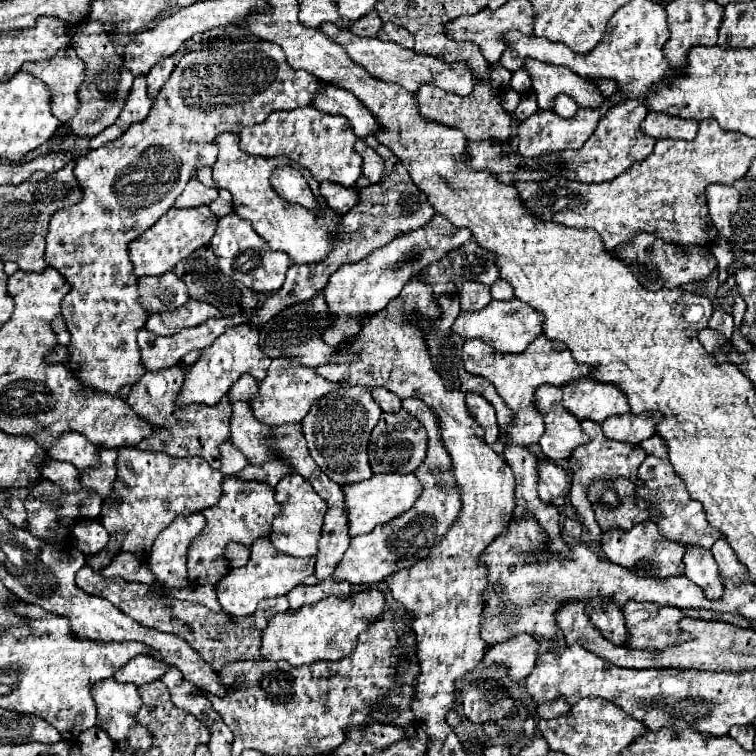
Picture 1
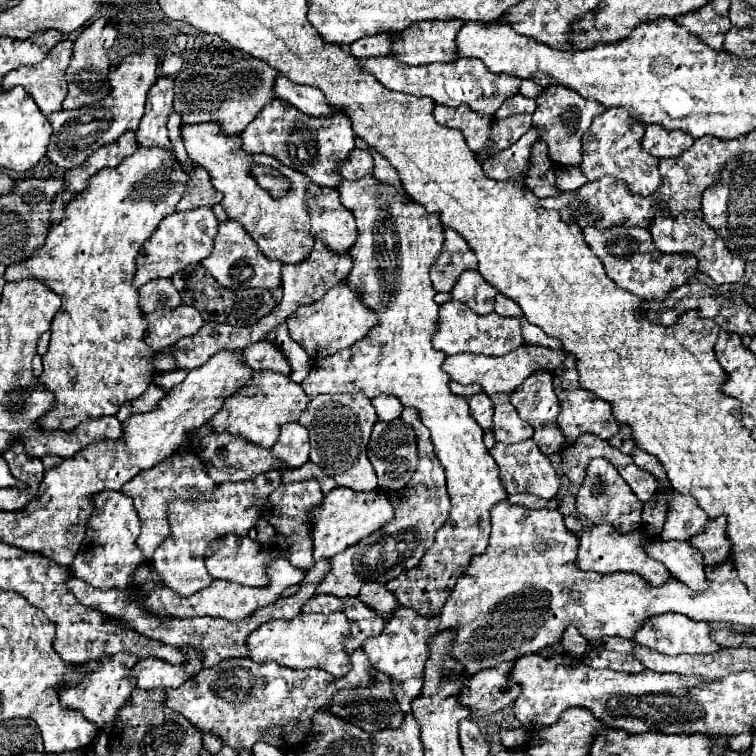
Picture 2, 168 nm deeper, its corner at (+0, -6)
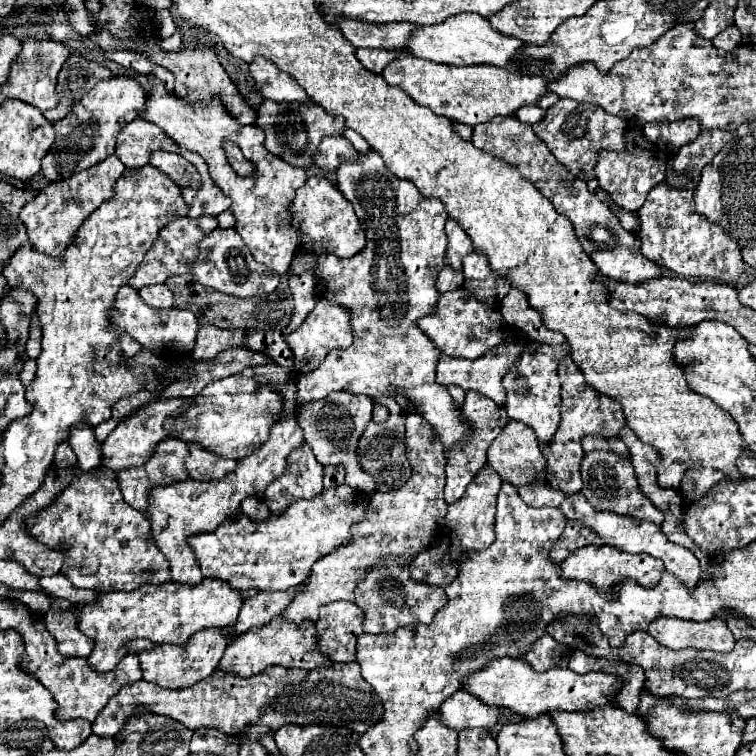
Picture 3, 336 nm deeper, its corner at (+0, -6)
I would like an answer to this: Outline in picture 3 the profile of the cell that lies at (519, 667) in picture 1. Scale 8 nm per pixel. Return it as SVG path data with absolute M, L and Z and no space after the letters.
M461 689L453 697L449 697L441 709L441 721L451 727L451 729L467 729L467 727L481 727L481 729L491 729L499 715L501 709L495 705L485 705L479 697L473 697L469 691Z

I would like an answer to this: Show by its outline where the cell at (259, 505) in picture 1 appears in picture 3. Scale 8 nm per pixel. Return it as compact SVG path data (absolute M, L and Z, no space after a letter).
M289 413L289 417L281 417L281 421L273 425L269 441L253 455L239 459L237 469L227 477L217 481L189 479L167 487L155 487L151 491L149 521L153 529L153 539L169 561L169 573L173 583L181 583L181 585L201 583L203 573L201 569L197 569L197 559L193 557L193 549L189 547L187 539L197 533L215 531L227 517L233 517L233 513L237 513L245 497L263 497L267 485L273 483L277 477L281 477L281 473L285 473L285 469L289 467L287 465L289 453L293 449L299 449L303 443L305 443L305 437L301 433L301 425L297 425L295 413Z

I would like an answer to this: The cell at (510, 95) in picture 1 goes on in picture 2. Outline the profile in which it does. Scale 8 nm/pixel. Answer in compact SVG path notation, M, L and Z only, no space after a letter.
M517 95L517 97L511 97L509 101L505 101L505 105L501 105L501 109L495 113L495 119L505 119L505 117L517 115L517 113L533 113L535 107L537 107L535 99Z

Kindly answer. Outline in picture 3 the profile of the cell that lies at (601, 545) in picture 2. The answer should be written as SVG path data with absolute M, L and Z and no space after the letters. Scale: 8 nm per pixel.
M585 545L577 551L573 551L563 563L563 577L565 579L577 579L577 581L587 581L591 585L595 585L597 589L611 589L611 585L619 583L621 579L635 579L639 581L639 585L643 587L651 587L659 581L661 573L663 573L663 565L661 561L657 561L655 557L649 555L631 555L625 551L619 551L613 545Z

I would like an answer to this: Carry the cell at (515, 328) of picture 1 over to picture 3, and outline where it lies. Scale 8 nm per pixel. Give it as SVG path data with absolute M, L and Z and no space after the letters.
M463 289L443 293L437 301L433 315L427 315L417 321L425 335L449 357L477 359L485 351L495 349L497 345L511 337L513 328L503 319L500 311L493 305L481 305L475 297L467 297L463 301Z

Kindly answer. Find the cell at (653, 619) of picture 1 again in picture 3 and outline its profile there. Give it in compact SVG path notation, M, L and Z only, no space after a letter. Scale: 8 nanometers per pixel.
M657 617L647 633L655 637L661 645L669 649L711 649L711 651L731 651L735 639L721 617L709 621L685 621L677 617Z

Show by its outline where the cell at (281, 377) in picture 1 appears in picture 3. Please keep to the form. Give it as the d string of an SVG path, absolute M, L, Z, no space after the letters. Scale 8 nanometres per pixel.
M241 371L227 379L207 385L191 405L185 407L185 415L177 421L169 419L165 429L183 441L197 441L205 449L229 457L241 459L249 457L253 449L259 449L269 439L269 429L273 427L273 415L281 413L281 397L273 389L261 389L253 381L253 371Z

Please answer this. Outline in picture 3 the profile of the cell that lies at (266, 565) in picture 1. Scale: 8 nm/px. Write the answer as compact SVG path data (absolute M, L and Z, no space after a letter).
M207 577L197 587L179 583L145 583L133 591L101 593L93 605L79 605L79 629L95 641L95 649L89 655L91 667L97 671L111 671L127 653L129 641L143 637L153 643L183 645L193 633L205 627L233 625L243 601L239 589Z

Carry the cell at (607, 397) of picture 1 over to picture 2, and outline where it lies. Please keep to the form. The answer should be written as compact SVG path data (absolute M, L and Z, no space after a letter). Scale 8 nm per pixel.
M567 353L567 359L555 369L555 393L559 397L559 405L561 405L561 413L557 417L557 425L561 429L561 433L565 435L565 447L573 445L575 439L583 433L593 433L601 439L611 439L617 435L619 431L619 423L615 421L613 413L611 413L611 405L607 401L601 401L599 397L595 397L595 393L589 393L587 389L579 387L579 381L577 381L577 369L575 369L575 363L571 361L571 355Z

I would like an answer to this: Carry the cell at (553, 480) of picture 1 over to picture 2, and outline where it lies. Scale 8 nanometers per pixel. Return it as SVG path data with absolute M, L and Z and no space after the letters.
M533 439L513 443L513 445L495 443L493 449L489 449L489 453L493 455L493 459L497 461L497 465L501 469L501 483L509 495L531 493L531 495L537 495L543 499L553 499L559 493L559 477L557 477L555 469L551 467L551 461L539 451L539 445Z

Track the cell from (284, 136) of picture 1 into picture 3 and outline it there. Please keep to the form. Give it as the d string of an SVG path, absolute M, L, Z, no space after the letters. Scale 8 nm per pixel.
M265 101L257 111L257 125L265 131L265 149L283 159L285 163L301 169L313 167L313 157L317 153L317 145L323 137L337 137L345 131L345 119L325 113L321 105L305 105L305 103L277 103Z

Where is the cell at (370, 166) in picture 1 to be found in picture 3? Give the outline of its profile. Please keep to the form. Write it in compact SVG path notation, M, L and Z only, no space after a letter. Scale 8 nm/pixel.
M325 137L315 155L315 165L323 171L337 171L337 165L353 161L353 157L361 157L361 153L345 137Z

